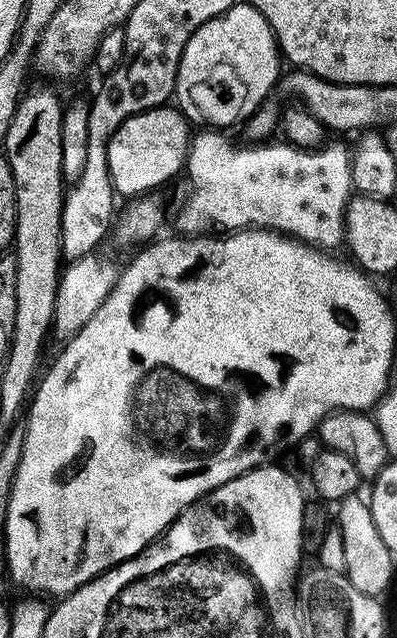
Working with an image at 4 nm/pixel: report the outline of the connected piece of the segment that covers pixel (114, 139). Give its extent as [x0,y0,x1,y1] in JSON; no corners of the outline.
[106,104,191,196]

